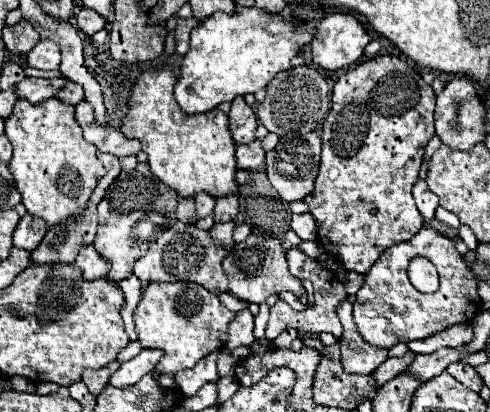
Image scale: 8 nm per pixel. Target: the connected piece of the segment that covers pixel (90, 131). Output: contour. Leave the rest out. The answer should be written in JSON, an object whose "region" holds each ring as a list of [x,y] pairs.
{"region":[[[85,100],[75,106],[75,118],[83,130],[83,138],[87,142],[93,142],[99,152],[123,158],[123,156],[135,156],[141,150],[141,144],[137,140],[129,140],[119,130],[99,124],[95,120],[93,106]]]}

